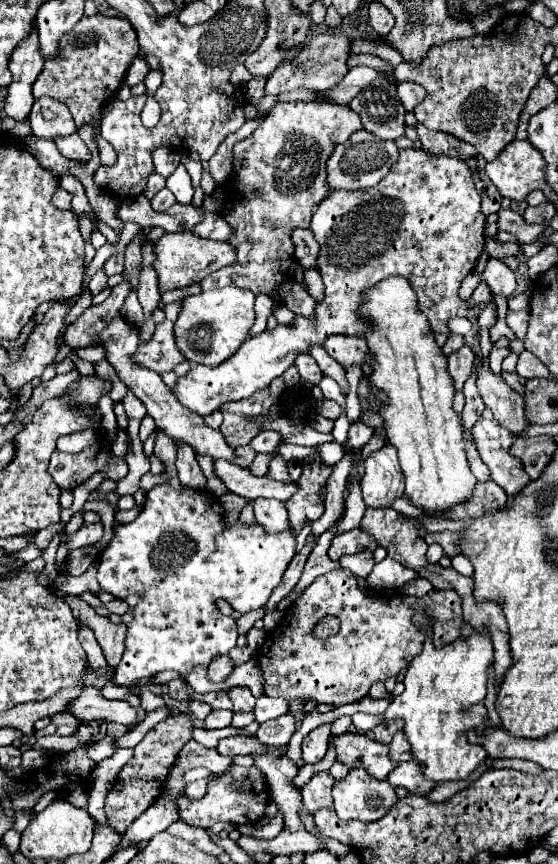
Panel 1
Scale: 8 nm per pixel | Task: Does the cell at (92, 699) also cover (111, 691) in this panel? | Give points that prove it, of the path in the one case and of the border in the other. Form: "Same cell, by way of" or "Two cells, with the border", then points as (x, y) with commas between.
Two cells, with the border (101, 692), (107, 700), (126, 700), (131, 706), (134, 706), (136, 714), (138, 714), (137, 725)

